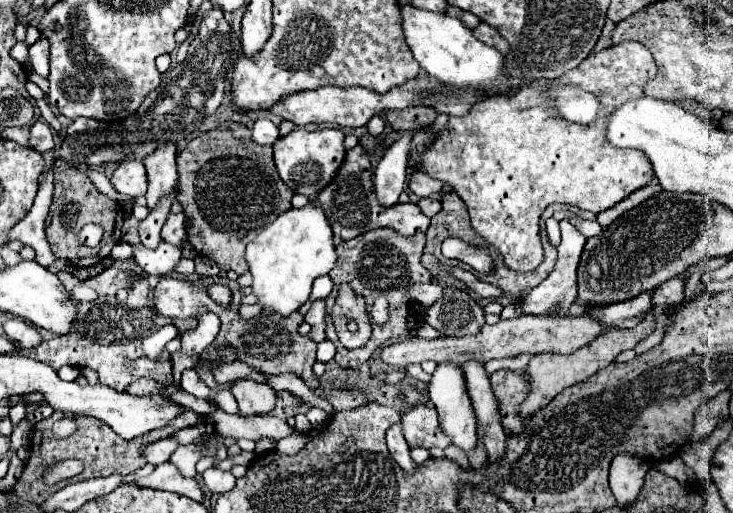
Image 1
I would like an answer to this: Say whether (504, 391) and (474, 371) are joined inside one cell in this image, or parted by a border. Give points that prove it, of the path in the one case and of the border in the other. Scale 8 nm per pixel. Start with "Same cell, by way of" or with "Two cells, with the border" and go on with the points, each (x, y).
Two cells, with the border (490, 375), (491, 390), (495, 395), (498, 411), (502, 416), (501, 426), (505, 429), (505, 432), (508, 435)

